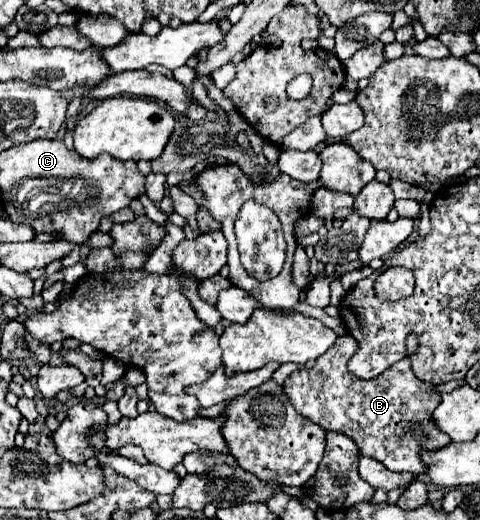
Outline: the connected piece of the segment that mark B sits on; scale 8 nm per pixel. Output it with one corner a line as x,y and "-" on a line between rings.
346,333
336,339
336,343
322,355
328,357
328,373
314,369
304,369
292,373
284,391
290,397
294,409
320,425
324,431
336,431
350,437
362,455
380,461
390,471
410,471
420,475
426,465
420,461
420,449
434,451
450,443
450,437
436,431
432,423
432,411
440,403
440,395
432,393
432,385
414,377
410,367
410,355
416,351
418,339
408,335
406,357
398,365
388,367
374,379
360,379
348,371
348,357
356,353
356,341

